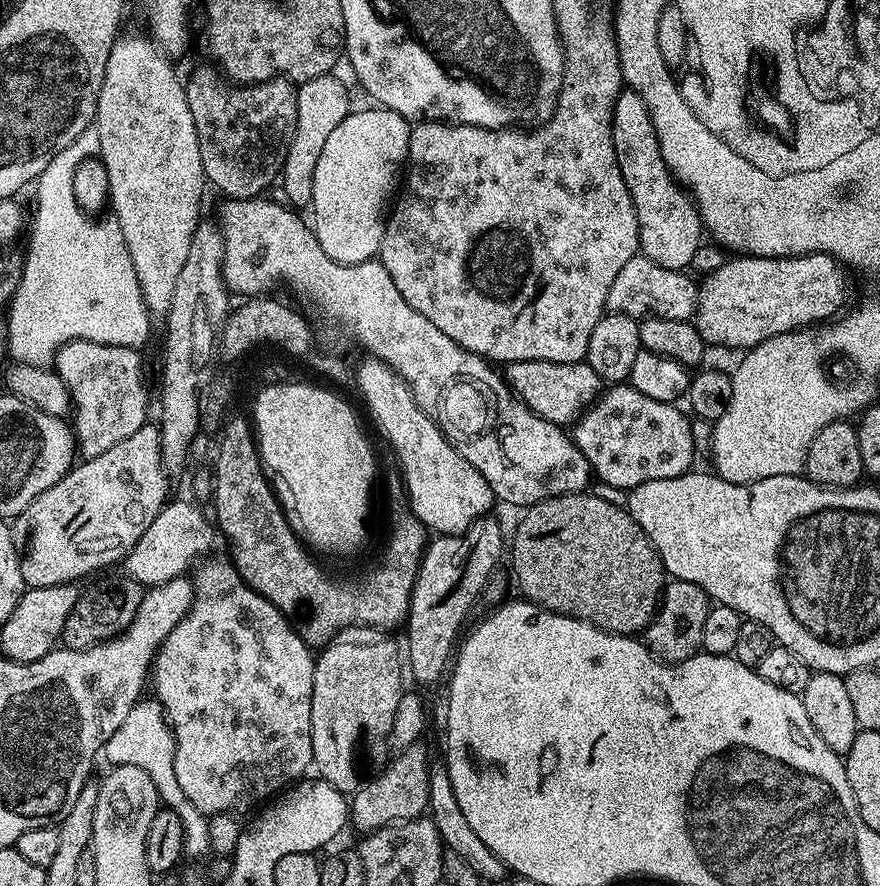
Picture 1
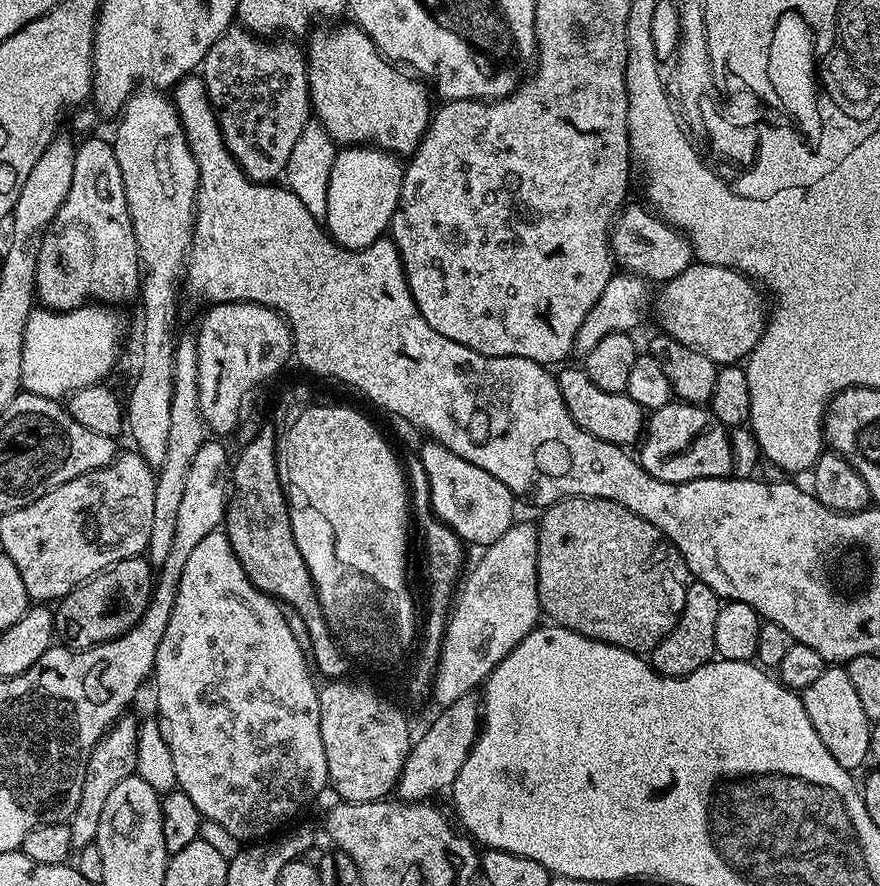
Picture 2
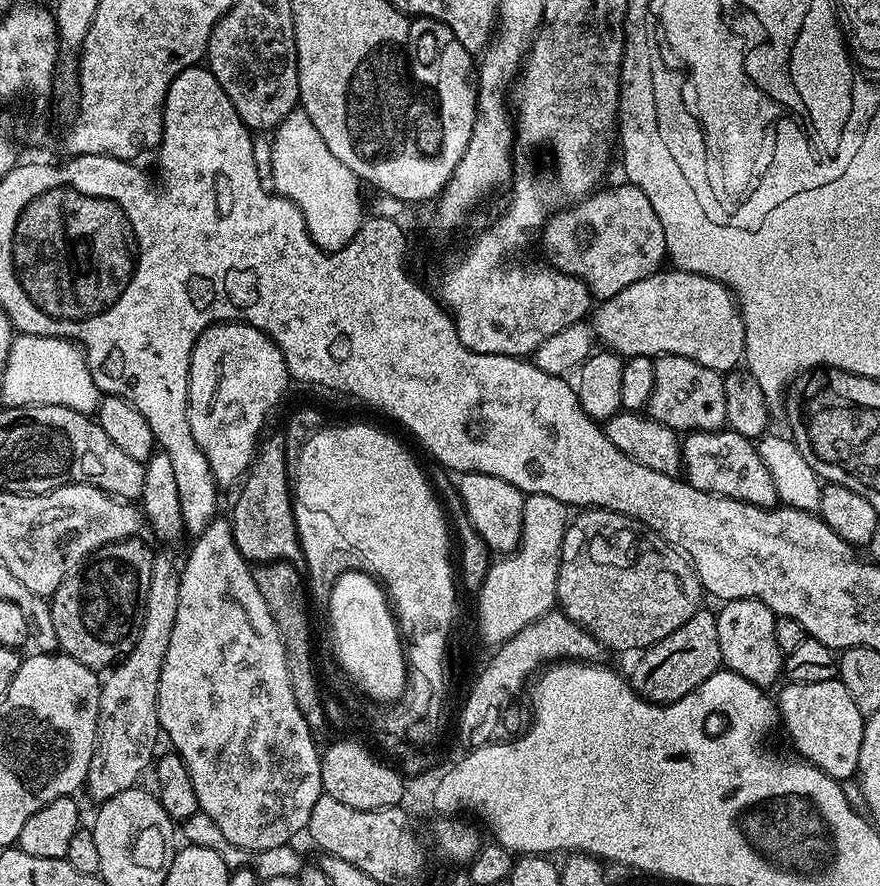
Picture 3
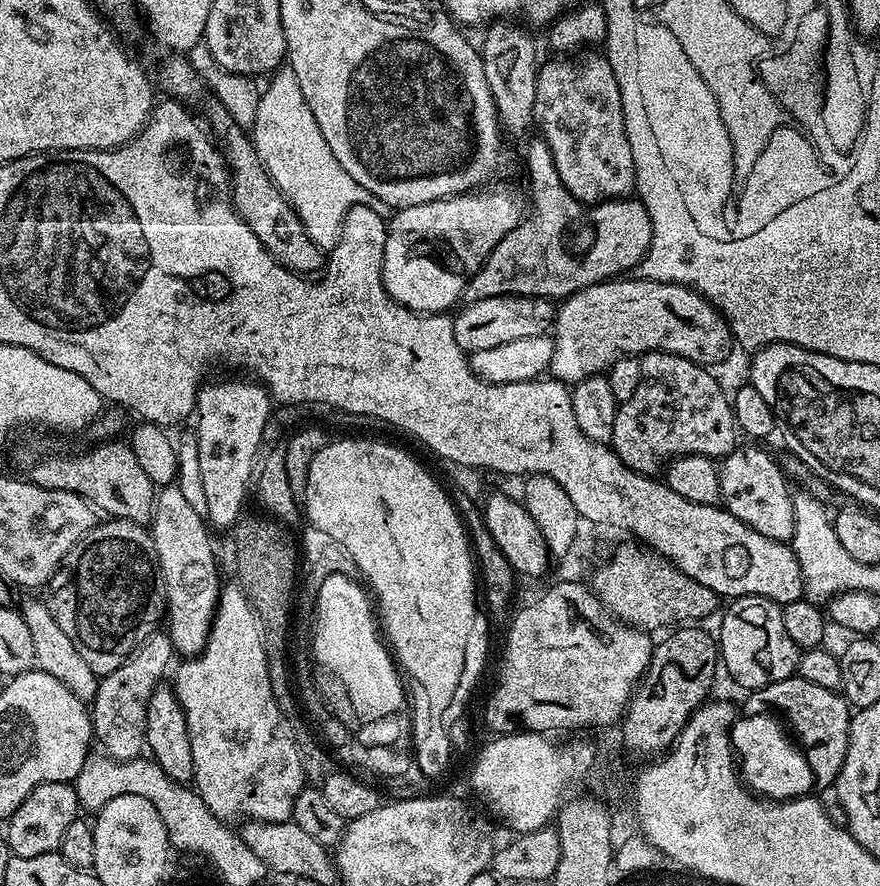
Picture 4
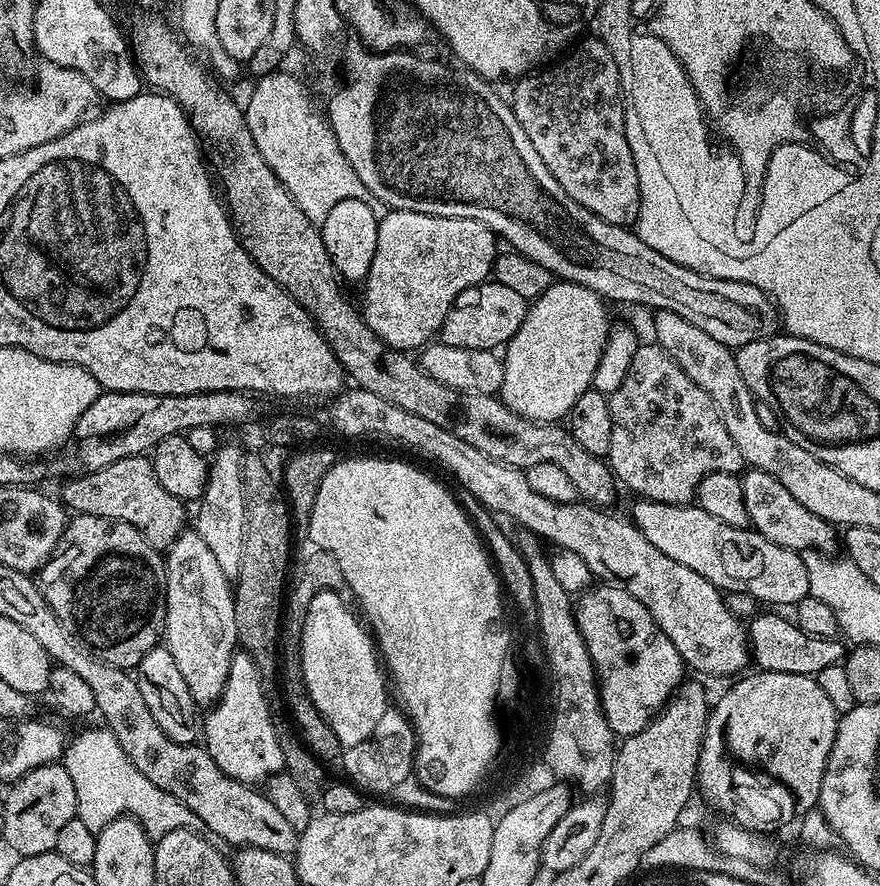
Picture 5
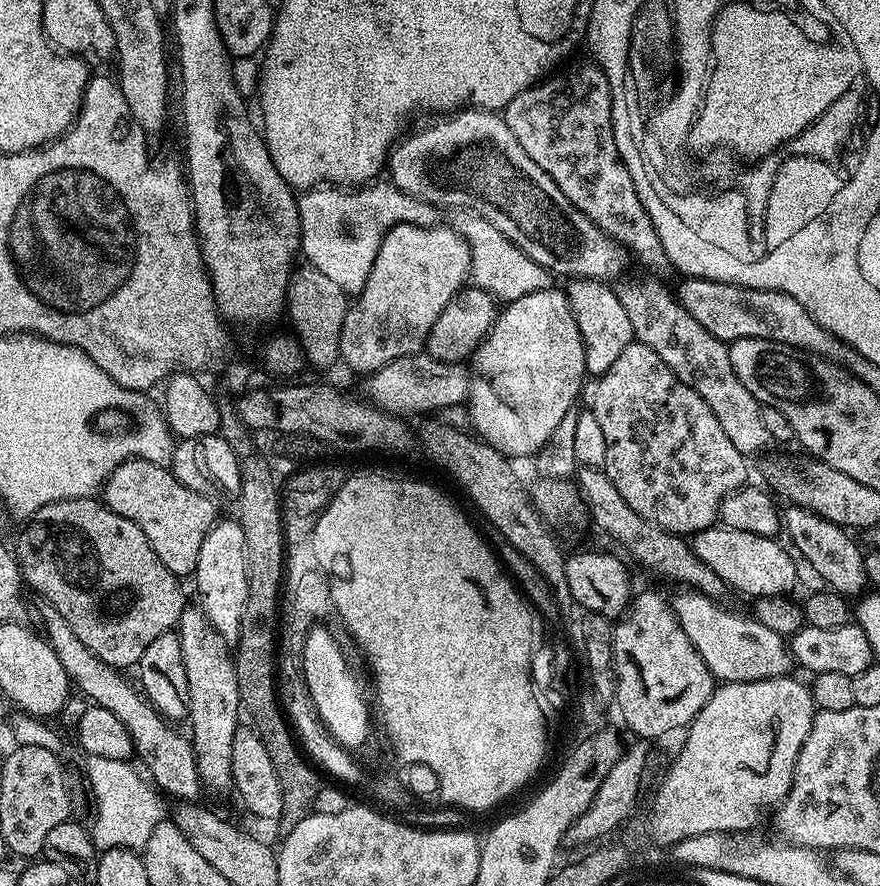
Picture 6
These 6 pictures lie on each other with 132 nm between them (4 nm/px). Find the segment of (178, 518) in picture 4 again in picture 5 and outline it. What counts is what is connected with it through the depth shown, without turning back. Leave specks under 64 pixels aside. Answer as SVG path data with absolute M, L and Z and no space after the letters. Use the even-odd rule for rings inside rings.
M185 530L172 547L166 552L166 618L164 619L163 643L174 654L174 662L178 671L190 686L190 694L198 706L211 706L220 699L222 690L226 686L226 678L230 674L230 662L238 651L238 637L236 634L236 619L234 618L233 585L226 574L222 574L222 566L214 559L214 550L202 542L195 530Z

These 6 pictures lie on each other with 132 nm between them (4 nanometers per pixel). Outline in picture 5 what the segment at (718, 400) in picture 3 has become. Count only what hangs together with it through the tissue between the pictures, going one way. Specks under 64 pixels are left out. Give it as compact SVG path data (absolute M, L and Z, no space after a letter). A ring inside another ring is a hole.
M655 342L641 343L622 386L608 396L608 405L608 467L623 487L625 484L637 492L637 497L663 504L692 504L698 482L706 474L736 474L745 467L712 396Z

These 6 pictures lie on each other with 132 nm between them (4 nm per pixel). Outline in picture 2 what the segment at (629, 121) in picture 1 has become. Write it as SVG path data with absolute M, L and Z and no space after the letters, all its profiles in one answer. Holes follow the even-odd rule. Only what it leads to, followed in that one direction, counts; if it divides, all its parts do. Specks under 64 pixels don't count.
M628 206L616 217L610 233L610 247L615 263L619 267L621 264L625 273L643 276L649 282L667 282L670 278L678 278L682 270L694 263L692 245L682 232L677 232L665 224L659 215L644 208Z

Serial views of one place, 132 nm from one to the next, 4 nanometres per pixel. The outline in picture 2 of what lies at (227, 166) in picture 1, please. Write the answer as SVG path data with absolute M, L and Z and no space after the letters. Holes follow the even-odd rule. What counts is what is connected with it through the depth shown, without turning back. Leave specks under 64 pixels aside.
M233 26L224 31L210 46L202 65L202 79L208 97L218 110L220 129L226 146L238 166L258 184L279 181L288 171L290 150L302 138L302 130L313 115L312 96L308 93L308 61L301 45L288 38L261 38L243 26Z

